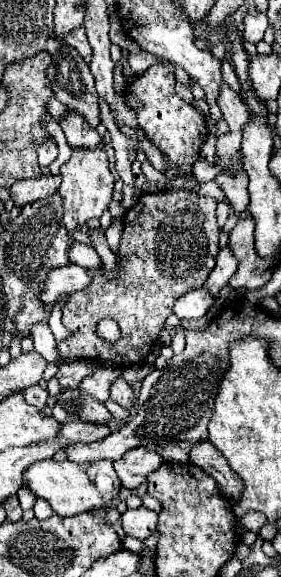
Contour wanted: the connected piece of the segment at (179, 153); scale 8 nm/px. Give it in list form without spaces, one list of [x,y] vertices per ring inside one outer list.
[[[152,65],[126,87],[124,95],[128,105],[136,109],[138,125],[146,131],[146,137],[168,157],[170,169],[166,171],[166,177],[174,177],[178,171],[190,175],[192,163],[200,153],[200,145],[208,135],[208,127],[206,119],[176,95],[174,73],[166,65]]]

